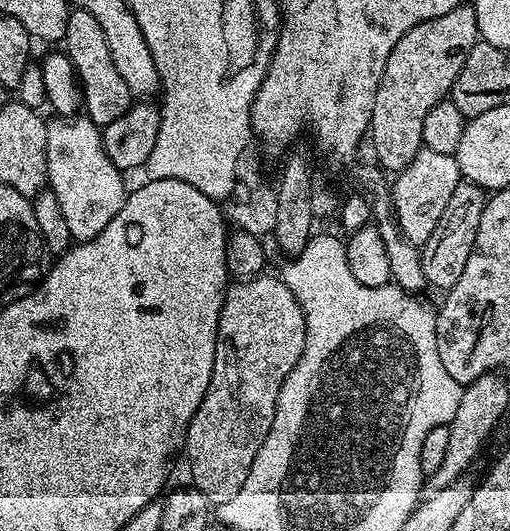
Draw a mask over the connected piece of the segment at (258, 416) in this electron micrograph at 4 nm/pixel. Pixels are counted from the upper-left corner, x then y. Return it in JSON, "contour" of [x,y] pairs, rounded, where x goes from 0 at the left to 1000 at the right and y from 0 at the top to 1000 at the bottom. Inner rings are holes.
{"contour":[[[524,518],[476,524],[447,540],[433,576],[425,659],[418,674],[410,734],[367,804],[363,859],[367,851],[367,874],[375,879],[373,910],[390,919],[394,930],[402,930],[402,938],[422,953],[449,945],[449,938],[459,938],[465,923],[473,923],[480,898],[488,893],[488,878],[496,878],[496,863],[504,863],[504,847],[535,802],[543,742],[551,742],[559,712],[567,712],[575,689],[582,689],[598,659],[602,631],[594,580],[553,524]]]}

